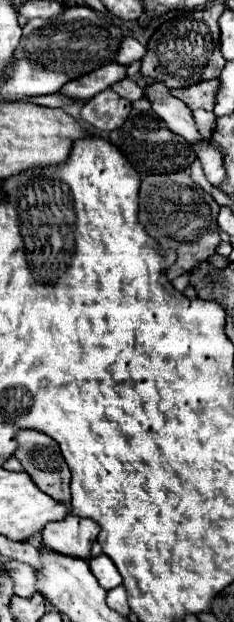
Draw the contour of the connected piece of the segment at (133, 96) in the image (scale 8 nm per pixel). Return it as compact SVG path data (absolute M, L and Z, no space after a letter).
M122 79L122 81L118 81L118 83L114 83L112 85L112 89L120 95L120 97L124 97L124 99L128 99L128 101L138 101L138 99L142 99L144 97L144 89L142 87L138 87L132 79Z

